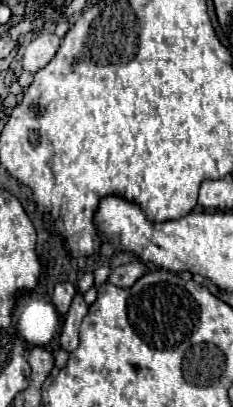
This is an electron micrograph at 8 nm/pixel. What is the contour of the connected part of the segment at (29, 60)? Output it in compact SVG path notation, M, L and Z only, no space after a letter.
M42 31L36 39L32 39L24 51L22 57L22 65L26 71L36 73L38 69L42 69L44 65L50 63L50 59L56 55L60 47L60 37L48 31Z

